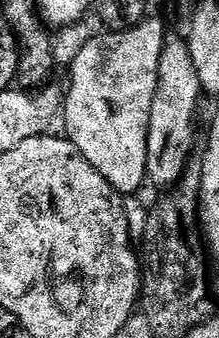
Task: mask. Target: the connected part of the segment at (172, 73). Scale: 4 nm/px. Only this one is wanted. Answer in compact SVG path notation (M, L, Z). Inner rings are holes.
M180 34L172 35L166 38L165 48L159 57L155 101L151 101L151 117L147 133L147 179L150 184L154 183L157 187L165 187L164 189L172 189L181 182L181 174L194 154L193 118L197 115L197 98L202 98L203 95L199 73L195 73L195 65L191 62L191 55L184 38Z

